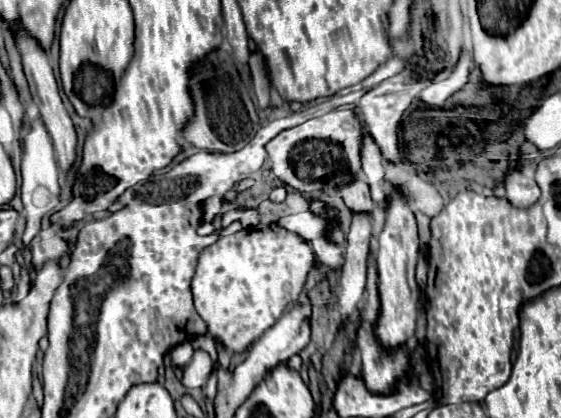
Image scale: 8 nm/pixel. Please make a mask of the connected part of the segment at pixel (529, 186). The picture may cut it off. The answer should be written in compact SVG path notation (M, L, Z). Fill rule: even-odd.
M511 170L507 180L505 180L505 198L515 206L515 208L529 208L531 204L537 202L537 196L541 196L541 190L537 188L535 180L519 170Z

